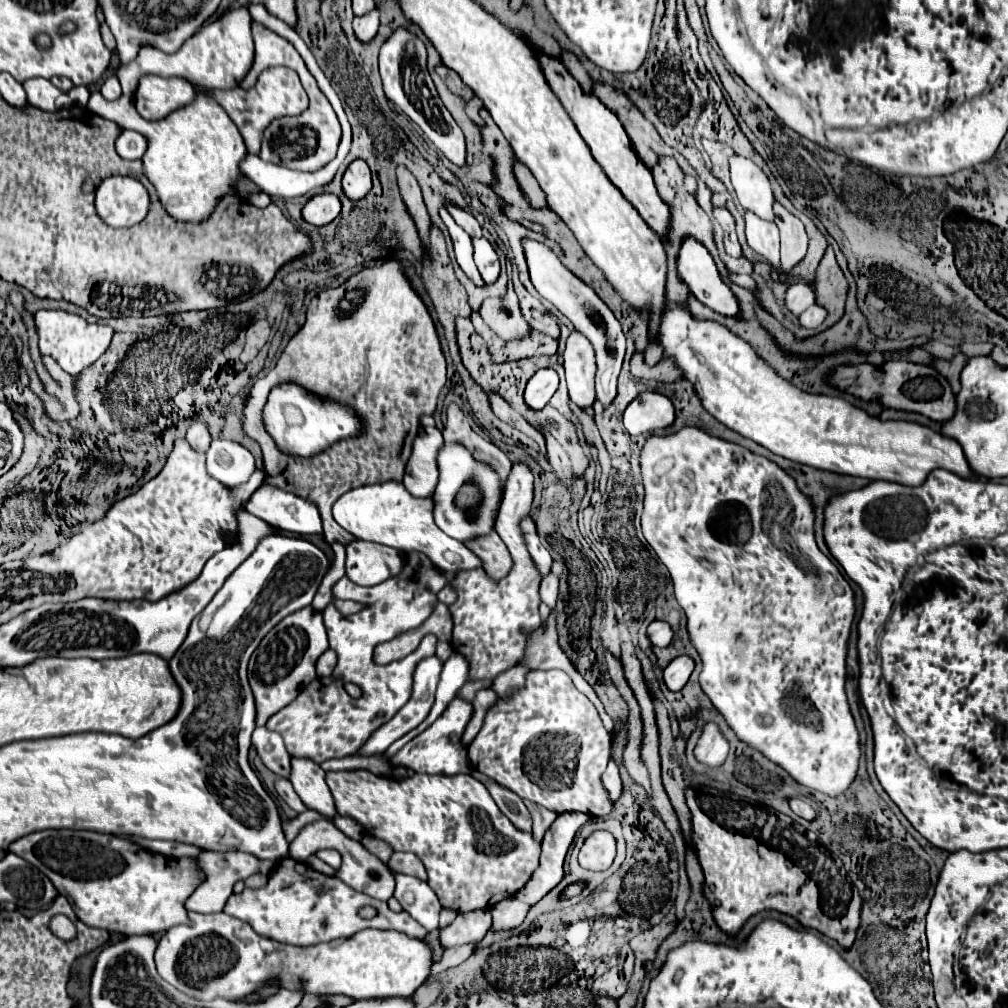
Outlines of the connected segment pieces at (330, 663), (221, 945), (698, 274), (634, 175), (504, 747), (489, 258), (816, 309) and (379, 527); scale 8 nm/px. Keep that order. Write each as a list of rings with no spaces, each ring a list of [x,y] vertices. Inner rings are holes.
[[[329,648],[329,650],[323,652],[323,656],[317,660],[317,676],[331,676],[335,664],[337,664],[337,654]]]
[[[189,912],[187,916],[187,924],[171,928],[161,938],[155,952],[155,964],[169,984],[197,1000],[213,1000],[219,996],[239,1000],[271,978],[277,978],[279,986],[291,990],[301,988],[303,982],[305,992],[345,994],[355,1000],[413,996],[415,990],[429,980],[435,962],[433,950],[425,940],[413,940],[395,930],[363,930],[351,938],[301,948],[275,940],[267,943],[269,938],[253,932],[251,926],[225,912]]]
[[[687,238],[681,246],[679,276],[705,306],[733,318],[741,314],[739,302],[731,288],[723,282],[713,256],[693,238]]]
[[[537,54],[537,58],[543,68],[543,74],[547,76],[551,90],[555,92],[555,96],[561,100],[563,108],[575,122],[581,138],[591,148],[593,158],[601,164],[601,168],[605,170],[609,180],[621,190],[621,194],[637,208],[641,218],[657,232],[657,236],[661,236],[661,240],[667,240],[669,230],[671,230],[671,208],[657,194],[651,170],[645,164],[641,164],[637,152],[631,146],[631,140],[629,140],[625,128],[619,124],[619,118],[609,108],[605,108],[595,96],[583,94],[579,82],[573,80],[573,76],[567,72],[567,68],[561,64],[561,60],[549,58],[545,54]]]
[[[563,670],[527,672],[523,688],[515,688],[505,698],[497,698],[497,702],[487,710],[483,728],[467,750],[473,770],[493,778],[499,784],[505,784],[505,788],[511,788],[521,798],[527,798],[547,810],[557,814],[567,810],[585,812],[597,818],[607,816],[613,810],[607,792],[601,786],[601,774],[611,758],[611,738],[599,718],[597,708],[575,688],[573,680]]]
[[[475,238],[473,248],[475,248],[475,264],[477,264],[483,280],[487,284],[495,284],[495,280],[499,278],[499,270],[501,270],[497,252],[485,238]]]
[[[813,304],[811,308],[807,308],[807,310],[799,316],[799,322],[801,322],[801,326],[805,326],[805,328],[817,328],[825,318],[827,318],[827,310],[825,310],[823,306],[819,306],[819,304]]]
[[[389,480],[373,486],[361,486],[343,494],[333,504],[333,518],[335,522],[341,524],[341,528],[351,532],[357,540],[385,544],[399,552],[411,552],[411,550],[423,552],[443,572],[475,570],[483,566],[479,556],[475,556],[463,542],[449,538],[435,526],[433,500],[411,496],[407,488],[397,480]]]

